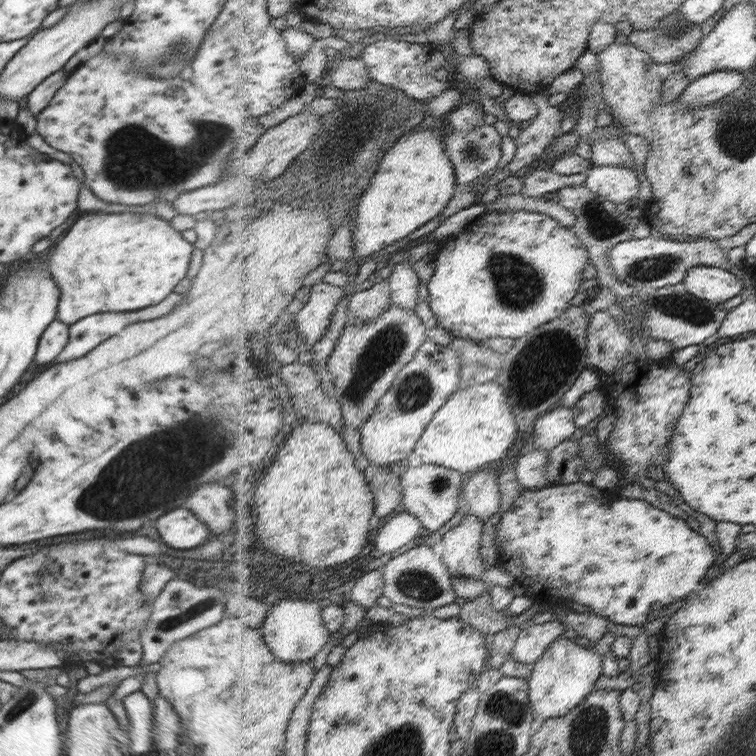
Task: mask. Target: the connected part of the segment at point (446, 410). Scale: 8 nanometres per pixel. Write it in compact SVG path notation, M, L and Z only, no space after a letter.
M498 381L474 388L462 388L436 414L432 424L420 439L415 454L406 465L439 464L460 471L463 475L478 473L507 461L518 442L520 423L506 390Z

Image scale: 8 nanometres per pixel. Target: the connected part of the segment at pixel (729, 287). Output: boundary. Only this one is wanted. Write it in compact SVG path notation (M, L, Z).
M716 266L692 268L682 282L691 294L721 305L743 293L744 283L730 271Z

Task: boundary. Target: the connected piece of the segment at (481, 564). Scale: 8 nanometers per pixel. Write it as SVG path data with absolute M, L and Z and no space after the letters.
M472 512L466 514L462 523L443 536L444 540L442 543L445 547L443 556L445 557L445 561L450 565L450 570L456 577L470 576L470 578L485 580L488 584L513 587L519 582L517 578L510 573L510 570L502 566L496 566L494 570L490 570L488 569L488 565L486 565L486 559L484 558L484 554L482 554L482 536L484 536L485 526L486 522L480 520L480 516L476 516L476 514L472 514Z

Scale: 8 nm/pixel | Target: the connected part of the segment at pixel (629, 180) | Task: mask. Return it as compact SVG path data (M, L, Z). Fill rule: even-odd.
M595 164L590 169L587 185L616 204L636 198L642 190L642 180L638 172L632 167L618 165Z

